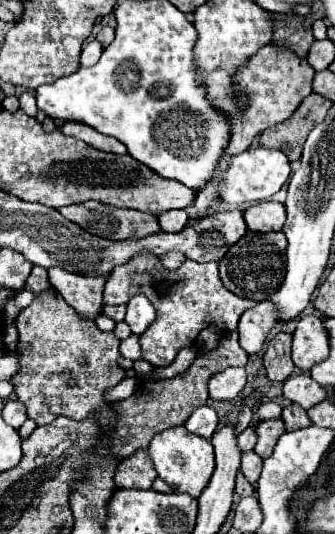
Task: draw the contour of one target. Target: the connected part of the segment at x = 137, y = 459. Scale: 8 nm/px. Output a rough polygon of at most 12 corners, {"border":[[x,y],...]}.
{"border":[[147,449],[123,459],[115,485],[151,489],[157,471]]}

